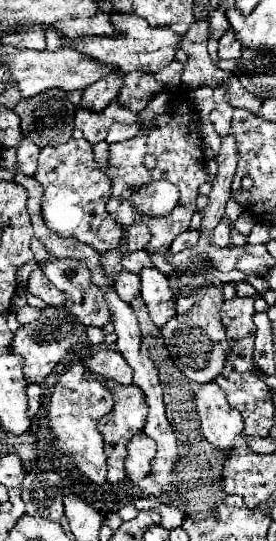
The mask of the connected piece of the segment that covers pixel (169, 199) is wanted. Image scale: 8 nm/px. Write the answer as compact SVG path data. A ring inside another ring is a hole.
M153 181L143 185L135 195L133 203L137 209L151 217L165 217L177 205L179 189L169 181Z

